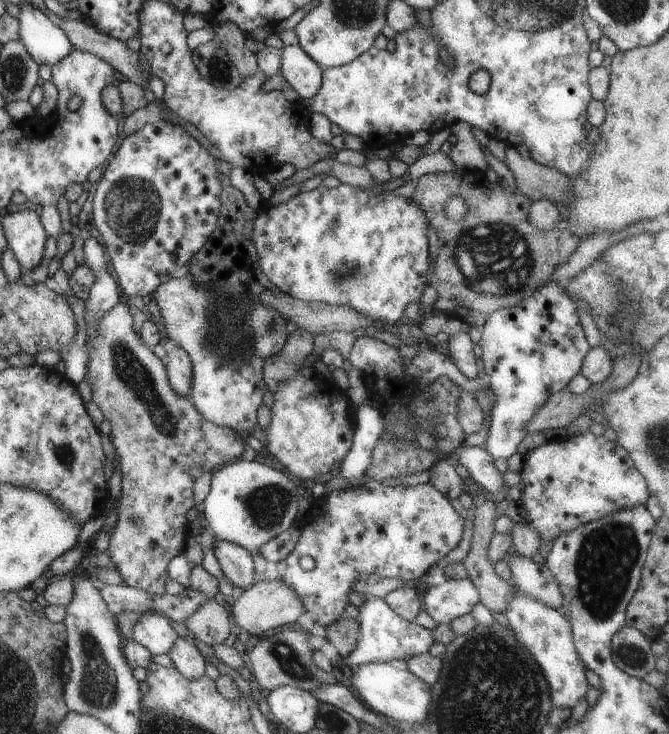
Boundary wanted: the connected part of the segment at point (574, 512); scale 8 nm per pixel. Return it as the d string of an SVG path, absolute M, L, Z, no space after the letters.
M589 431L564 439L546 440L524 454L523 468L518 473L523 482L523 492L518 500L525 510L524 522L535 530L541 544L553 542L559 534L567 534L591 520L633 508L637 504L645 505L648 496L645 479L637 472L629 454L615 441L609 441L603 435L595 436Z

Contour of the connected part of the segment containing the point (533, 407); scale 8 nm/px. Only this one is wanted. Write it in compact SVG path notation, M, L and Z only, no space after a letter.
M547 281L519 304L499 308L487 315L487 320L480 328L478 344L481 347L481 373L485 374L488 388L495 396L490 410L488 435L481 447L493 460L505 460L516 452L517 444L527 434L525 424L529 422L529 418L545 404L551 393L559 392L580 372L583 359L590 347L577 319L575 305L565 294L563 287L553 281Z

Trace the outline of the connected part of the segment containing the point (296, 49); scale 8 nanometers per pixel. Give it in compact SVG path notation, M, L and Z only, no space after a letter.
M298 44L282 45L279 72L301 101L310 99L319 90L322 69Z

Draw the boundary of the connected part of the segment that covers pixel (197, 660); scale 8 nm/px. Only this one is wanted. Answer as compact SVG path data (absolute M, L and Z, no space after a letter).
M181 637L175 638L173 646L167 650L166 655L183 678L197 680L204 674L204 656L191 641Z

